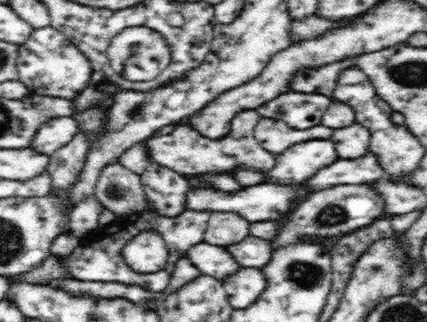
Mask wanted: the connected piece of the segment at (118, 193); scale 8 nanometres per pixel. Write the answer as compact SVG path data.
M118 161L101 169L94 196L117 217L147 211L149 203L141 175L126 169Z

